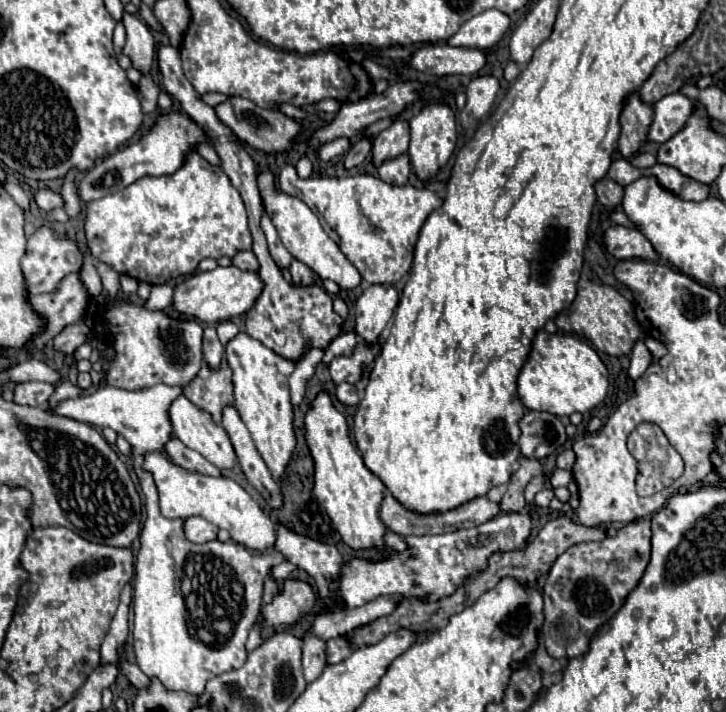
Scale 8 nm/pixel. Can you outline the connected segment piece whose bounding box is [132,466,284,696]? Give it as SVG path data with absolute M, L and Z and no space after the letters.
M134 466L144 496L146 496L146 522L140 534L140 552L136 556L136 576L134 576L134 652L136 664L148 678L158 678L168 690L182 690L194 696L202 696L206 682L212 676L240 668L246 662L246 638L250 628L262 608L262 584L268 570L280 562L284 556L276 550L264 554L250 554L242 544L234 540L228 542L208 542L192 544L184 538L182 520L166 520L160 514L156 486L148 474L140 474L140 466Z

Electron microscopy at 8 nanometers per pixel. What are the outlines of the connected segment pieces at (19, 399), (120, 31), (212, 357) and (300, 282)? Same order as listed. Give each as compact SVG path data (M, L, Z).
M22 382L16 386L14 402L44 408L48 398L54 394L54 390L56 390L56 386L48 384L48 382Z
M118 22L116 28L114 28L114 52L116 54L122 54L124 42L126 42L126 30L124 30L124 24Z
M206 326L203 331L203 359L212 370L216 370L222 364L224 346L220 344L216 330L212 326Z
M294 260L290 264L290 274L292 274L294 286L298 286L298 288L306 288L306 286L310 286L314 282L312 270L306 264L302 264L300 260Z

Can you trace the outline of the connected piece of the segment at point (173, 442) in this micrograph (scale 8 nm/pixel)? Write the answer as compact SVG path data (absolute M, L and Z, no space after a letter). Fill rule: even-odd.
M172 436L166 446L164 446L166 454L178 464L184 466L186 470L196 470L200 474L208 474L208 476L220 476L220 470L216 466L212 466L202 454L198 454L196 450L184 446L176 436Z

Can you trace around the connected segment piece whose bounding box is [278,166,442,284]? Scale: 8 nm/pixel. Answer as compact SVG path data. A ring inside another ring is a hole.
M284 166L278 184L286 194L306 202L338 236L340 252L356 266L366 284L396 284L410 272L418 232L428 214L442 206L442 198L428 188L396 186L370 174L300 180L294 166Z

